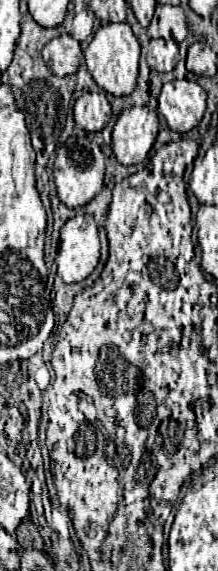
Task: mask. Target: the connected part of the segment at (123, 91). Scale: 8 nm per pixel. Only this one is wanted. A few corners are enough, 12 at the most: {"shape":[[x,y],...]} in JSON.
{"shape":[[128,22],[100,26],[84,50],[104,92],[136,88],[140,44]]}

